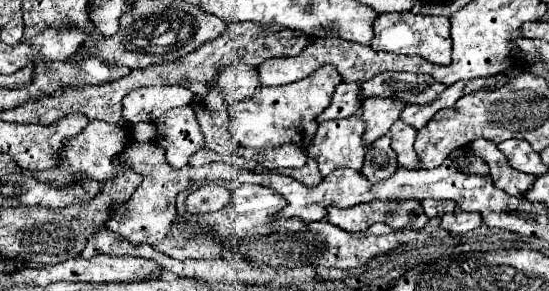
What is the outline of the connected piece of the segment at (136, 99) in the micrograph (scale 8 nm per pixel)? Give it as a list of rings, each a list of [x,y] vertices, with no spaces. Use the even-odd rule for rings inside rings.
[[[177,85],[133,89],[121,101],[123,103],[121,119],[129,125],[135,125],[141,121],[153,123],[157,117],[161,117],[161,113],[165,113],[173,107],[189,105],[189,101],[193,101],[193,93],[189,93],[189,89],[177,87]]]

